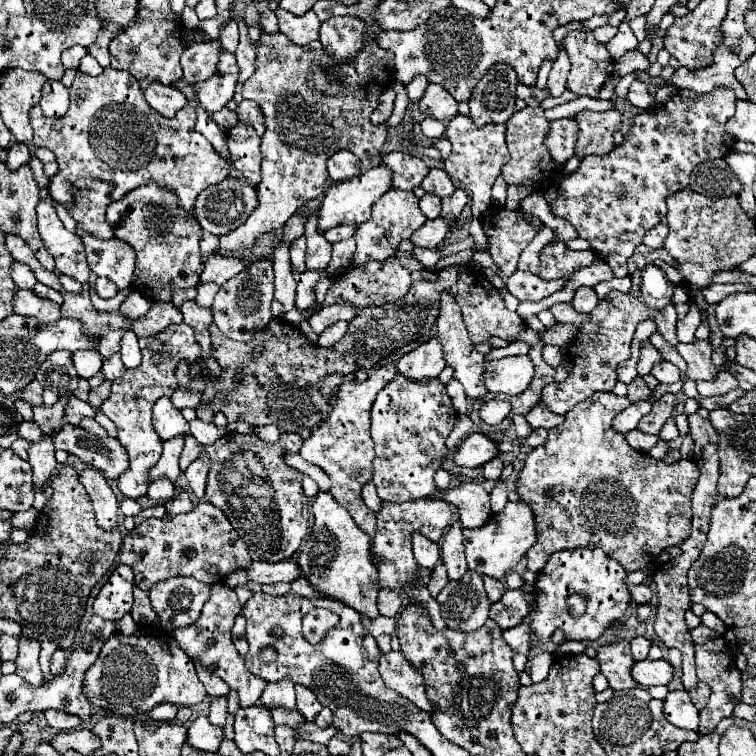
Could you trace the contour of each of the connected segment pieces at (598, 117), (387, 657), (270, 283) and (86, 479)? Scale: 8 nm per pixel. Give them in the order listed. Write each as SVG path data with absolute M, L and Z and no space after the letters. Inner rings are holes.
M612 108L608 112L580 112L576 114L576 122L580 126L576 156L582 160L590 154L608 154L614 148L614 132L622 126L622 114Z
M388 652L380 658L380 674L392 690L406 696L424 712L434 712L434 704L426 696L426 684L420 670L414 670L400 652Z
M264 256L258 262L252 262L246 266L240 274L224 282L214 296L212 314L214 324L220 328L220 332L232 340L238 342L250 342L252 334L258 330L264 330L270 322L270 304L274 300L274 276L272 276L272 258Z
M86 468L80 472L80 482L92 498L92 506L96 512L98 526L102 530L112 530L118 526L118 500L106 482L104 474L94 468Z

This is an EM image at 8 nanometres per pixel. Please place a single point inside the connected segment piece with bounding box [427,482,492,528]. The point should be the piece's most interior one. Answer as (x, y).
(470, 498)

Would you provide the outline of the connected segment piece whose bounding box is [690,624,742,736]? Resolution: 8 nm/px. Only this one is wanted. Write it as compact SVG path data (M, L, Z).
M700 624L690 634L692 634L694 650L696 650L696 674L698 674L698 680L708 684L710 690L712 690L712 694L708 698L708 704L704 706L704 710L700 710L700 728L698 728L698 732L702 736L706 736L706 734L710 734L710 730L714 730L714 726L722 718L732 716L734 706L740 702L742 682L740 682L740 670L736 668L734 658L730 656L728 644L726 644L726 640L718 632L714 632L714 630L706 628L704 624Z

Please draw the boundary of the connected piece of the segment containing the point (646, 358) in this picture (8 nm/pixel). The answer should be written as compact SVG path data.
M644 342L642 346L640 346L640 360L638 360L638 374L640 376L646 376L646 374L650 374L650 370L652 370L652 366L654 364L658 364L658 362L662 362L662 356L660 356L660 352L650 344L650 342Z

